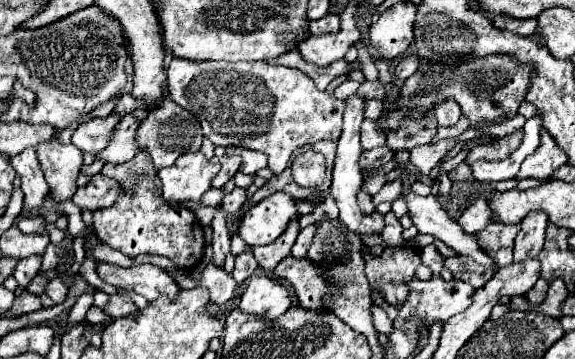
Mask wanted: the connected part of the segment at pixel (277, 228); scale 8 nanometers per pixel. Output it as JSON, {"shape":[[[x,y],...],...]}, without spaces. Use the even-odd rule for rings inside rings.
{"shape":[[[274,193],[262,199],[242,217],[238,235],[250,247],[268,245],[286,231],[294,217],[298,217],[296,199],[288,197],[288,193]]]}

